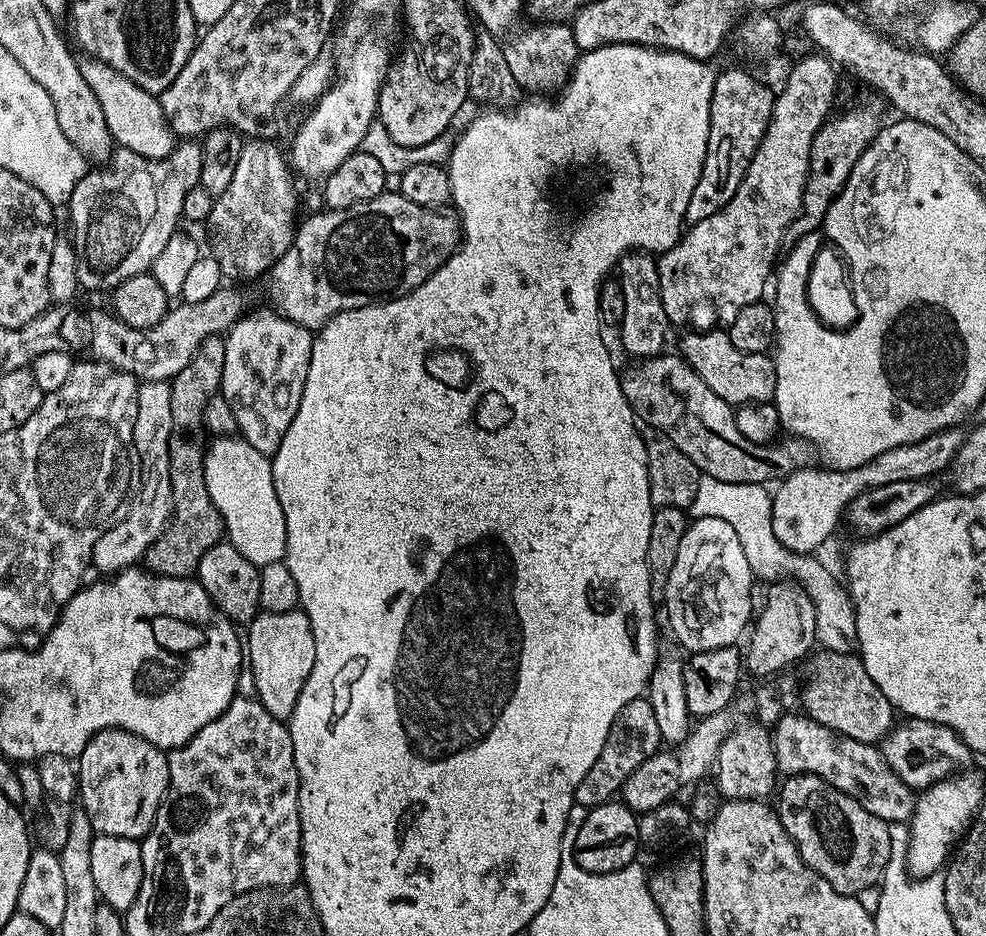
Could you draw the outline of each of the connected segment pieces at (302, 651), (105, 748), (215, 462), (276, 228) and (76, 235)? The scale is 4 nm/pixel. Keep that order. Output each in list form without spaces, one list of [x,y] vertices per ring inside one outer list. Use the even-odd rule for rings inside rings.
[[[303,610],[295,612],[257,612],[251,624],[247,625],[246,636],[246,664],[254,674],[256,687],[255,699],[260,701],[274,718],[287,721],[294,706],[298,702],[298,694],[302,694],[302,686],[306,686],[306,678],[310,678],[310,670],[314,670],[314,630],[310,626],[310,618]]]
[[[107,728],[94,734],[94,738],[90,738],[78,757],[78,804],[86,818],[90,818],[90,826],[95,835],[143,841],[152,829],[160,804],[164,801],[169,778],[165,749],[154,747],[124,728]]]
[[[236,434],[215,437],[211,442],[204,456],[206,490],[209,491],[211,501],[223,519],[227,541],[256,567],[281,563],[286,548],[286,520],[285,512],[278,502],[277,491],[274,490],[271,457],[254,449],[254,446],[250,446],[243,437]]]
[[[255,138],[244,144],[229,185],[220,196],[215,197],[208,219],[205,220],[204,230],[208,236],[209,255],[216,260],[225,279],[248,280],[259,275],[261,277],[292,244],[296,229],[296,194],[287,159],[285,155],[283,158],[276,146],[273,141]]]
[[[192,138],[177,143],[174,151],[161,160],[147,160],[134,154],[134,150],[117,147],[111,160],[95,170],[85,172],[78,186],[74,186],[74,194],[70,194],[66,205],[67,235],[71,239],[72,249],[76,252],[81,289],[111,290],[126,282],[126,278],[148,272],[158,254],[162,254],[162,250],[166,250],[166,246],[173,243],[175,236],[172,235],[175,234],[176,227],[182,224],[182,201],[186,198],[186,190],[199,185],[201,174],[202,147]]]

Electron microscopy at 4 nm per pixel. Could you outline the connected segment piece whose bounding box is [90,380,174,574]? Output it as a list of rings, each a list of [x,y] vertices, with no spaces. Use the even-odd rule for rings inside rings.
[[[145,380],[140,384],[138,418],[134,418],[132,441],[136,447],[139,471],[141,473],[148,472],[148,477],[141,484],[139,481],[140,501],[136,505],[133,503],[117,519],[116,525],[110,530],[106,530],[102,534],[102,538],[98,538],[98,542],[94,542],[90,564],[102,574],[115,574],[123,572],[125,568],[139,565],[147,557],[152,543],[169,527],[174,515],[172,471],[170,470],[170,454],[168,453],[168,441],[174,432],[172,411],[170,410],[171,393],[171,383],[166,380]]]

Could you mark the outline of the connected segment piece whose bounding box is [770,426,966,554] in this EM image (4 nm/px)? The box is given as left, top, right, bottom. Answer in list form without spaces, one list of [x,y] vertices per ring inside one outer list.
[[[950,426],[944,432],[932,432],[918,442],[906,446],[894,446],[878,454],[878,458],[870,458],[862,466],[853,468],[833,468],[831,466],[813,466],[791,472],[789,476],[779,481],[776,497],[772,500],[772,516],[770,515],[770,532],[775,543],[788,554],[813,554],[836,532],[836,527],[842,524],[848,511],[848,504],[858,498],[858,494],[866,494],[866,490],[878,490],[878,486],[886,486],[890,482],[910,482],[911,480],[926,480],[939,477],[940,471],[947,469],[956,457],[956,452],[964,444],[965,433],[956,426]]]

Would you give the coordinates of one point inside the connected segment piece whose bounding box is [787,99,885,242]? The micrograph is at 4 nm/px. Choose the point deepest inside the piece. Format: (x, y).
(838, 144)

